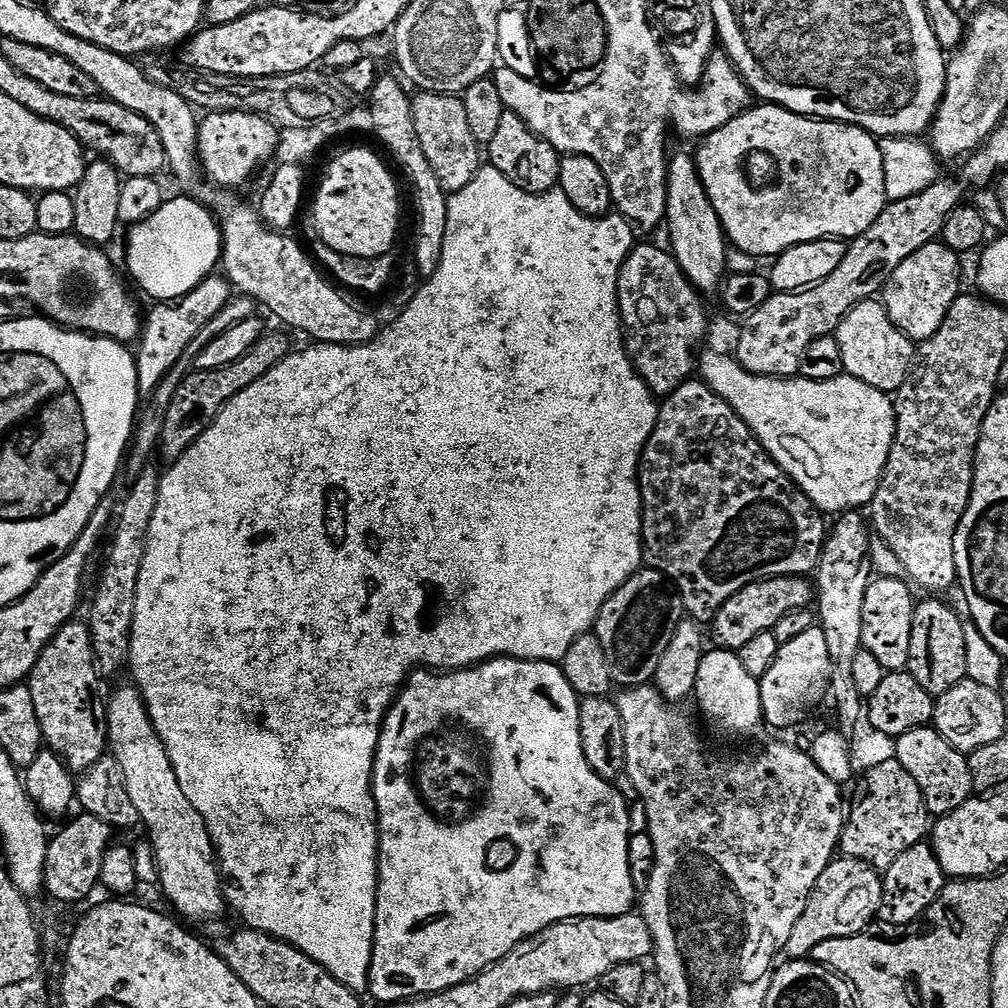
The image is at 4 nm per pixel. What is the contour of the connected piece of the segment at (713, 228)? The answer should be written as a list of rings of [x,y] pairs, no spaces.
[[[673,155],[668,161],[668,205],[666,229],[672,257],[682,266],[686,278],[701,294],[714,293],[724,284],[728,267],[730,241],[724,235],[718,214],[706,194],[695,159],[691,155]]]

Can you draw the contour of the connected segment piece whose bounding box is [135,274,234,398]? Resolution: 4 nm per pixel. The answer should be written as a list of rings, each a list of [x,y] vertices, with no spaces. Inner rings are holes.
[[[213,274],[179,300],[156,302],[151,305],[152,313],[149,316],[147,313],[138,337],[140,352],[135,353],[141,397],[152,395],[153,390],[160,385],[160,379],[176,365],[178,358],[182,358],[186,346],[190,346],[190,342],[198,335],[198,330],[202,330],[202,326],[206,326],[206,322],[210,322],[210,318],[214,318],[214,314],[218,314],[233,297],[232,284],[223,275]]]

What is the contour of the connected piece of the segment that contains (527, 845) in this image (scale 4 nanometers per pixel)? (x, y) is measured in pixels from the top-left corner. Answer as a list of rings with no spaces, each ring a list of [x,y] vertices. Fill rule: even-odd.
[[[493,658],[470,668],[444,670],[437,674],[432,670],[417,670],[408,677],[399,696],[384,716],[384,725],[380,728],[380,741],[376,751],[376,765],[372,767],[372,796],[376,800],[376,819],[380,822],[380,854],[378,857],[378,879],[376,881],[376,929],[372,943],[372,961],[368,975],[368,992],[376,1000],[384,1004],[399,1005],[405,1000],[414,1000],[421,996],[432,996],[436,992],[445,992],[447,988],[458,986],[462,982],[472,980],[480,972],[486,971],[491,964],[496,964],[506,954],[510,954],[524,940],[545,932],[550,926],[560,924],[564,920],[579,920],[582,916],[626,916],[633,911],[632,899],[637,899],[638,889],[630,878],[628,865],[628,837],[633,827],[628,817],[628,804],[612,789],[613,785],[602,782],[593,773],[590,762],[586,762],[586,754],[582,750],[582,734],[580,733],[580,701],[576,691],[566,682],[566,674],[559,663],[551,660],[513,660],[511,658]]]

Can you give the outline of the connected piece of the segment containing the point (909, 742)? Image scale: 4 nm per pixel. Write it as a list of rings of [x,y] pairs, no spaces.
[[[935,727],[915,728],[906,734],[895,737],[896,760],[904,767],[906,774],[918,782],[918,790],[922,790],[924,801],[929,813],[933,817],[939,818],[958,810],[974,796],[974,785],[968,756],[959,752],[942,734],[936,731]]]

